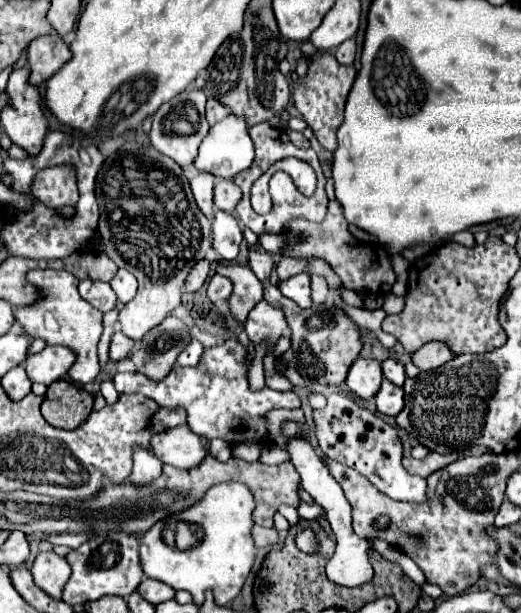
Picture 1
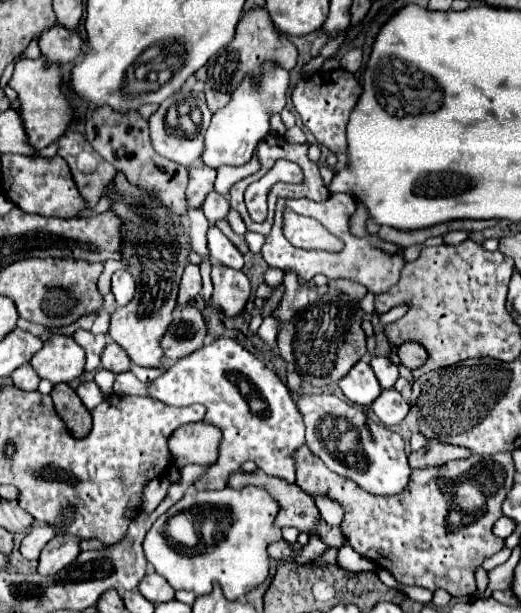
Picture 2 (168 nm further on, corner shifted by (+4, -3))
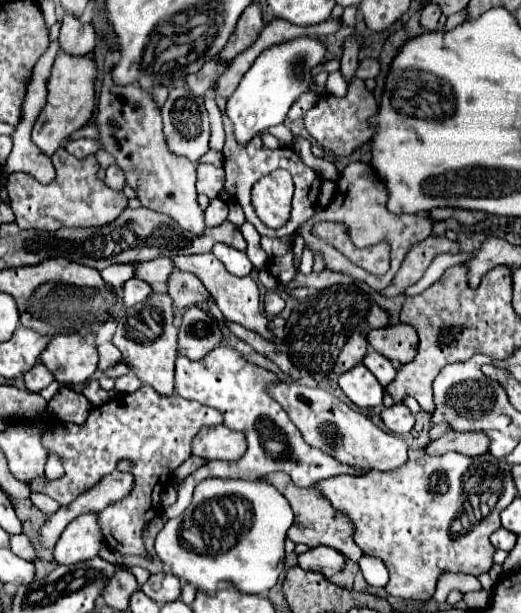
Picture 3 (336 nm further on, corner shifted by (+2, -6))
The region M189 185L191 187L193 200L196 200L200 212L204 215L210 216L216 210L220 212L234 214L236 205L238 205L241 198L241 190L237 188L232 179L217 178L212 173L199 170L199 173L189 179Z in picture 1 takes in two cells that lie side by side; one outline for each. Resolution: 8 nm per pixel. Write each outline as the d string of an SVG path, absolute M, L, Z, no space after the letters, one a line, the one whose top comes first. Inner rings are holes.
M199 170L199 173L189 179L193 200L196 200L200 212L210 216L216 208L213 204L213 193L217 177L207 171Z
M232 179L215 180L213 204L220 212L234 214L236 205L241 198L241 190L237 188Z

